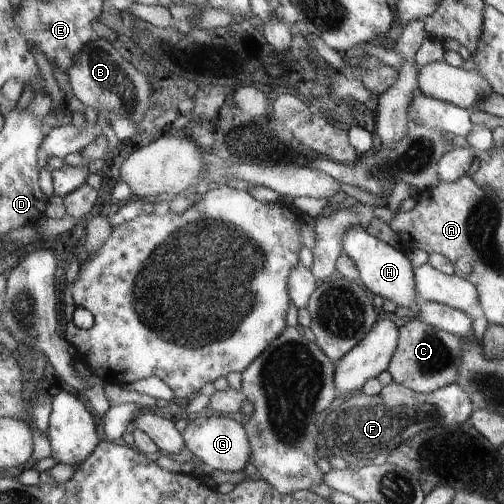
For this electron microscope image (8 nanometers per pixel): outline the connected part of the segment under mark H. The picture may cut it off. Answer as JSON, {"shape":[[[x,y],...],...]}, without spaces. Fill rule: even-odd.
{"shape":[[[359,224],[349,228],[343,238],[343,250],[347,252],[353,262],[356,262],[360,272],[359,282],[374,295],[377,294],[385,300],[395,302],[396,306],[403,306],[407,311],[413,307],[421,308],[422,301],[417,298],[417,280],[415,280],[415,268],[407,258],[407,252],[397,249],[375,236],[363,230]]]}

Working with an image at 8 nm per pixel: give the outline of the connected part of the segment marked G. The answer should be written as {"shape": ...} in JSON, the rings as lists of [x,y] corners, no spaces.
{"shape":[[[202,411],[191,420],[183,431],[186,448],[210,468],[228,472],[244,472],[245,466],[251,464],[251,442],[245,423],[233,420],[226,415]]]}

